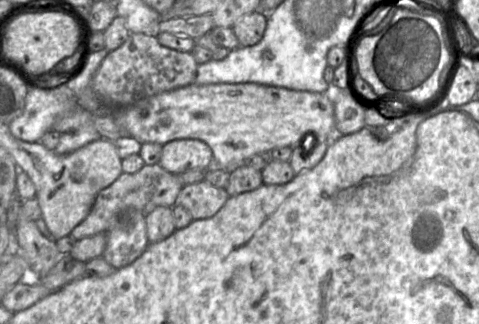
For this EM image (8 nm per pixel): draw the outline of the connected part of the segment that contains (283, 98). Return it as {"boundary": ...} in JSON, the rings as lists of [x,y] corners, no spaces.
{"boundary":[[[192,83],[188,86],[174,89],[171,91],[163,92],[151,97],[143,98],[135,103],[118,108],[112,111],[113,120],[121,128],[125,129],[128,135],[136,139],[141,144],[143,143],[158,143],[164,145],[170,141],[177,139],[198,139],[209,145],[213,152],[213,162],[218,168],[223,170],[232,171],[237,166],[246,163],[253,155],[264,152],[271,151],[274,148],[288,146],[294,148],[301,143],[306,135],[311,133],[318,136],[319,141],[330,142],[336,135],[335,128],[335,117],[334,117],[334,105],[333,102],[328,98],[325,93],[309,92],[309,91],[299,91],[291,90],[283,87],[268,86],[258,83],[216,83],[207,85],[197,85]]]}

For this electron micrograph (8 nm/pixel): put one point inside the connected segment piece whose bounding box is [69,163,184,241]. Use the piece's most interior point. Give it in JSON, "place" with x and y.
{"place":[152,186]}

